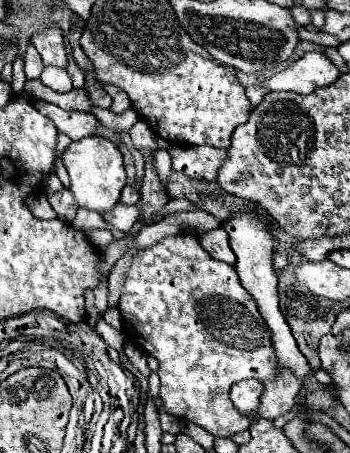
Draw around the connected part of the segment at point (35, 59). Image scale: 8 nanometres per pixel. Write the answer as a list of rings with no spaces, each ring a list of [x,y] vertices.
[[[29,45],[27,53],[25,53],[25,75],[27,79],[37,79],[43,71],[43,63],[41,57],[37,55],[37,49],[33,45]]]

